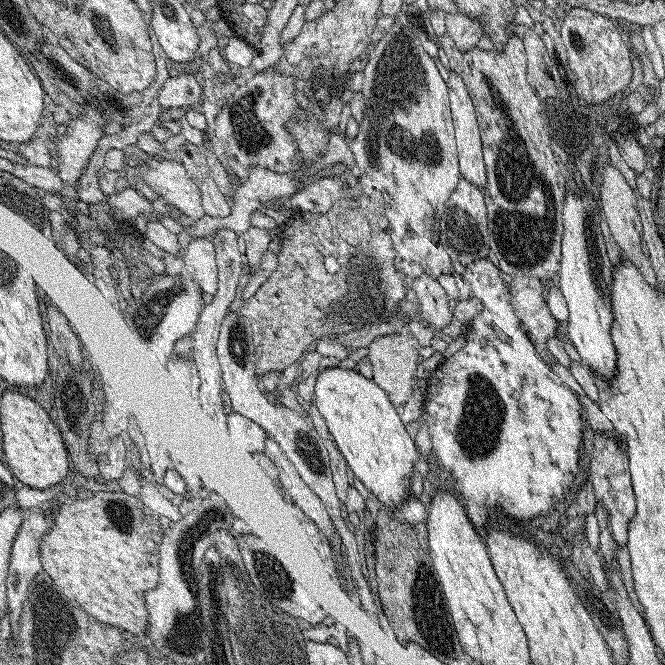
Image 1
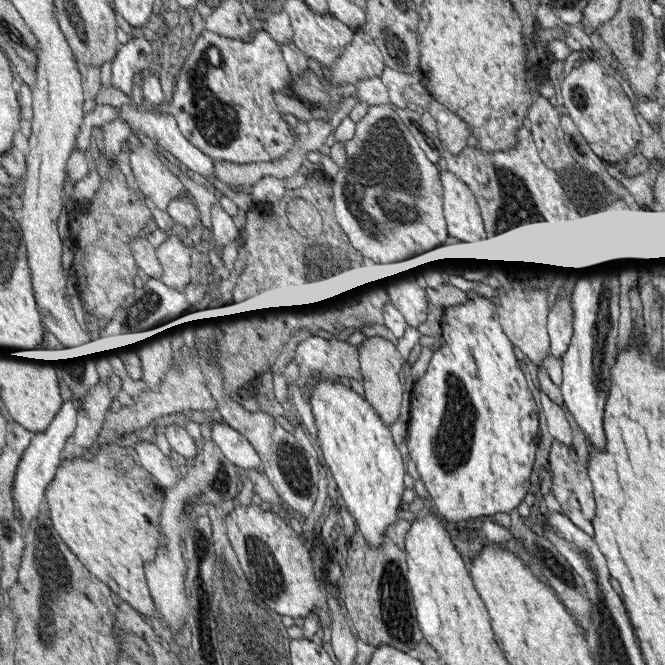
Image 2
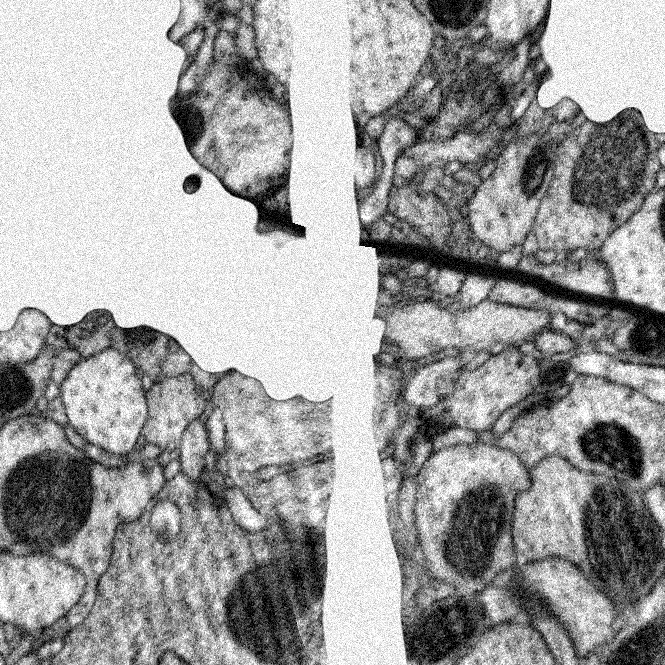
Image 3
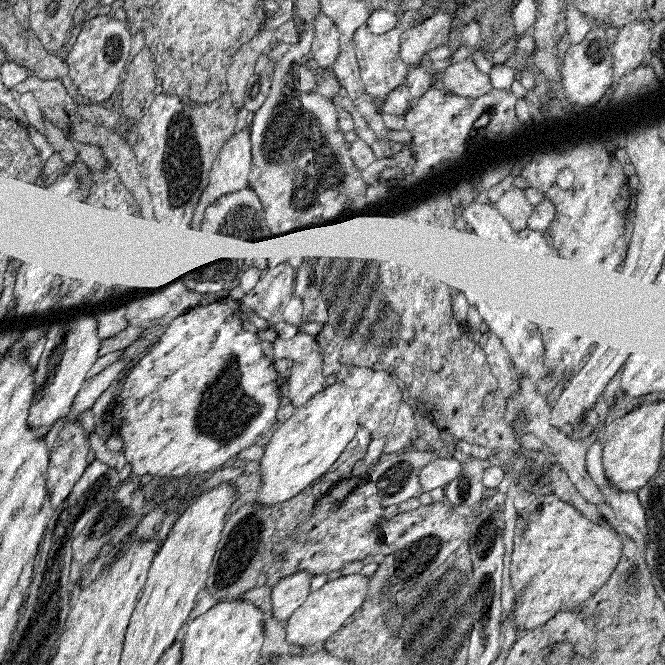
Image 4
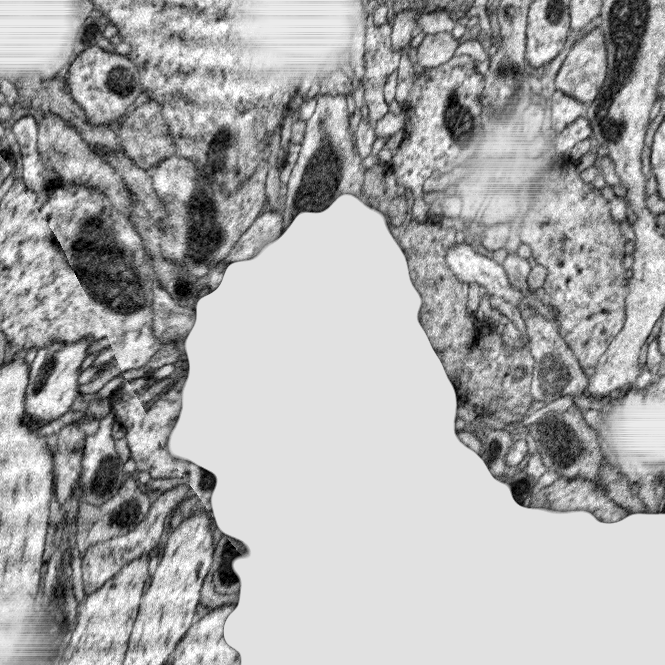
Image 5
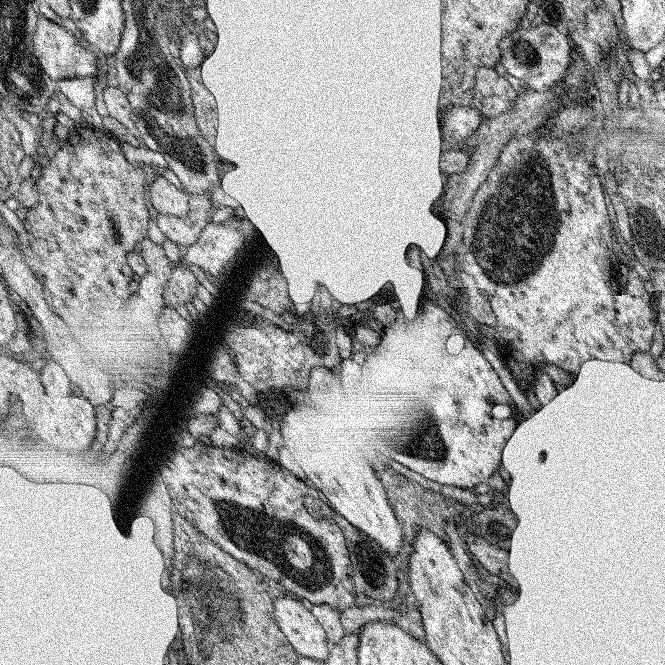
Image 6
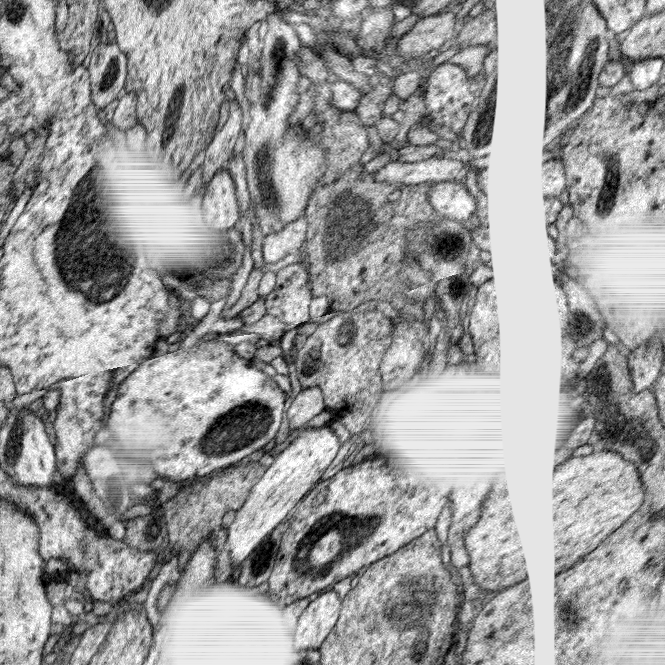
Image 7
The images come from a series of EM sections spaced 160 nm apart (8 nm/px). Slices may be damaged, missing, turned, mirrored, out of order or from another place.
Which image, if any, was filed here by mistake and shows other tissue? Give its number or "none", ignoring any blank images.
3

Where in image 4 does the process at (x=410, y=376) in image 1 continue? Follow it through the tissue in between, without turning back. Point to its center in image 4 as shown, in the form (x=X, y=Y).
(x=305, y=375)

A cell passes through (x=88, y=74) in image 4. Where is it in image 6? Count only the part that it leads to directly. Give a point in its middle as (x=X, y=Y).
(x=538, y=56)

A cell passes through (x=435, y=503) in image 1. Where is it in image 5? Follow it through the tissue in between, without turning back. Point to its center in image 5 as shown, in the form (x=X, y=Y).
(x=170, y=606)

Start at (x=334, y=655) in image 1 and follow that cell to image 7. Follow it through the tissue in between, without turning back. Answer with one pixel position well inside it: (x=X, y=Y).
(x=315, y=622)

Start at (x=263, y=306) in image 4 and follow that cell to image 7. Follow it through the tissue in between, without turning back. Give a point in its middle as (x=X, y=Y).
(x=287, y=303)

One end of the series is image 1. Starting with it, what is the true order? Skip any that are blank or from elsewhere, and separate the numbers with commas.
1, 2, 4, 5, 6, 7

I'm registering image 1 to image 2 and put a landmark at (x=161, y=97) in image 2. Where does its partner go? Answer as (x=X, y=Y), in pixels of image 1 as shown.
(x=193, y=120)

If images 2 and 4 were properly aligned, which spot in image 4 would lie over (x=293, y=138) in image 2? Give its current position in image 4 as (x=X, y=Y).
(x=402, y=163)

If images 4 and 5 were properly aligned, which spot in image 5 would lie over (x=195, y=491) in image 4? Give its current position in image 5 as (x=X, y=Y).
(x=181, y=502)

